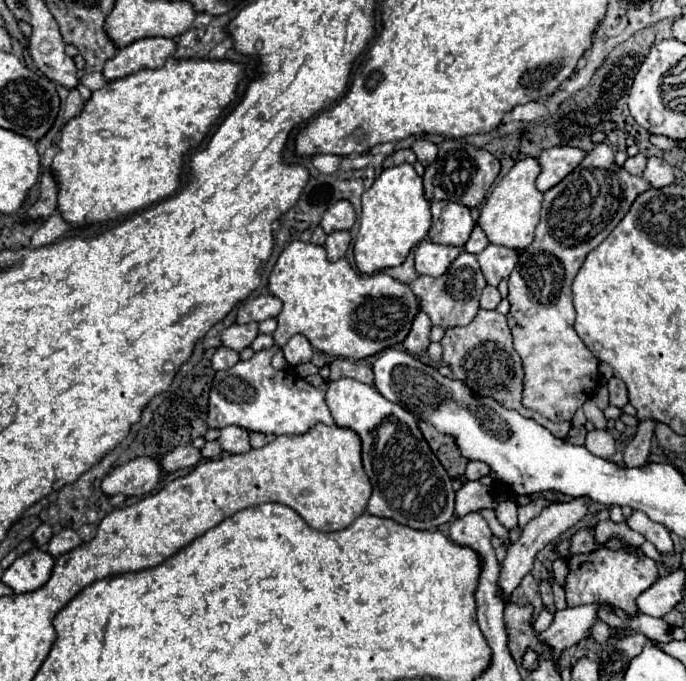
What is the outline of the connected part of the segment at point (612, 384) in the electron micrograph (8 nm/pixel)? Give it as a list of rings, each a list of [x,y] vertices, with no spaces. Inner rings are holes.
[[[615,376],[609,380],[609,402],[617,408],[623,408],[627,404],[627,386]]]

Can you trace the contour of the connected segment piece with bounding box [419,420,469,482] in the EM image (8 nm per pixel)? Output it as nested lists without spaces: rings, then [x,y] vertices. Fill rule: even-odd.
[[[421,420],[419,422],[419,428],[427,440],[427,444],[431,446],[433,454],[439,458],[439,462],[443,464],[443,468],[447,470],[447,474],[451,478],[457,478],[461,482],[467,482],[465,478],[465,466],[469,464],[469,460],[459,452],[457,448],[457,442],[453,436],[449,434],[441,434],[437,432],[429,422]]]

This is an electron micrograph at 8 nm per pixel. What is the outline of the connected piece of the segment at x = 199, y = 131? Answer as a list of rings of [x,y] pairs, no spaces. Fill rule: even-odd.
[[[169,58],[161,68],[155,70],[141,70],[135,72],[131,76],[119,78],[119,80],[111,80],[107,82],[101,90],[95,90],[91,94],[91,98],[87,100],[83,112],[77,118],[71,118],[65,128],[61,130],[61,140],[59,140],[59,154],[53,158],[53,174],[55,180],[59,184],[59,210],[63,214],[63,218],[71,224],[97,224],[97,222],[115,222],[121,216],[133,214],[141,208],[147,208],[171,194],[177,192],[177,188],[181,186],[181,168],[185,162],[185,156],[189,154],[191,148],[197,148],[203,138],[209,134],[211,126],[217,122],[217,118],[223,114],[223,110],[227,106],[233,104],[233,100],[237,98],[237,86],[239,82],[245,78],[245,66],[231,62],[231,60],[203,60],[203,58]]]

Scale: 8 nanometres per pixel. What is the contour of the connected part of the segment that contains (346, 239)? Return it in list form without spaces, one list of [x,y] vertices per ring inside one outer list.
[[[345,230],[329,234],[329,236],[327,236],[327,242],[325,242],[327,258],[329,258],[331,262],[343,258],[345,252],[347,252],[347,248],[349,248],[349,242],[351,242],[351,236],[349,236],[349,232],[345,232]]]

